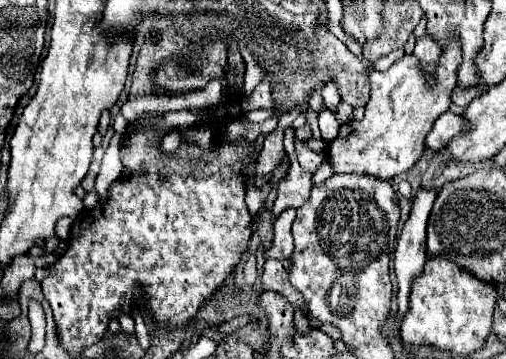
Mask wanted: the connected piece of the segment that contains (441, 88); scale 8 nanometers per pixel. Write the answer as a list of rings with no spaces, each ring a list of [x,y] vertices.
[[[453,37],[453,41],[449,41],[449,45],[443,49],[441,57],[439,57],[439,65],[437,71],[431,75],[435,81],[433,85],[427,79],[427,73],[423,71],[421,61],[415,55],[405,55],[403,59],[395,61],[387,71],[379,73],[379,71],[369,71],[369,81],[371,81],[371,99],[365,107],[365,117],[363,121],[351,121],[339,127],[337,137],[329,143],[329,159],[333,161],[333,169],[335,173],[371,173],[379,179],[393,179],[399,173],[409,171],[417,159],[423,155],[425,151],[425,137],[429,133],[429,129],[433,127],[433,121],[449,111],[451,105],[451,91],[457,85],[457,67],[461,65],[461,41],[457,41]]]

